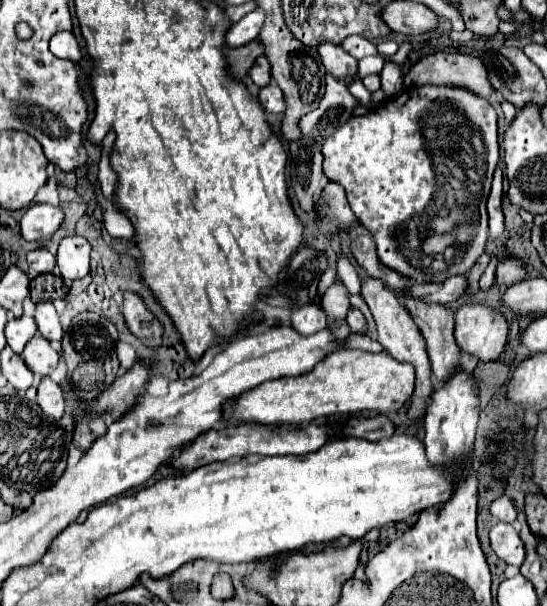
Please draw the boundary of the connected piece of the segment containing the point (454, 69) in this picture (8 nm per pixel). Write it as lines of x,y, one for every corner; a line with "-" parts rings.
436,52
424,56
418,64
410,68
406,74
406,86
452,86
452,88
466,88
476,96
490,98
494,92
486,66
480,58
470,54
446,54

